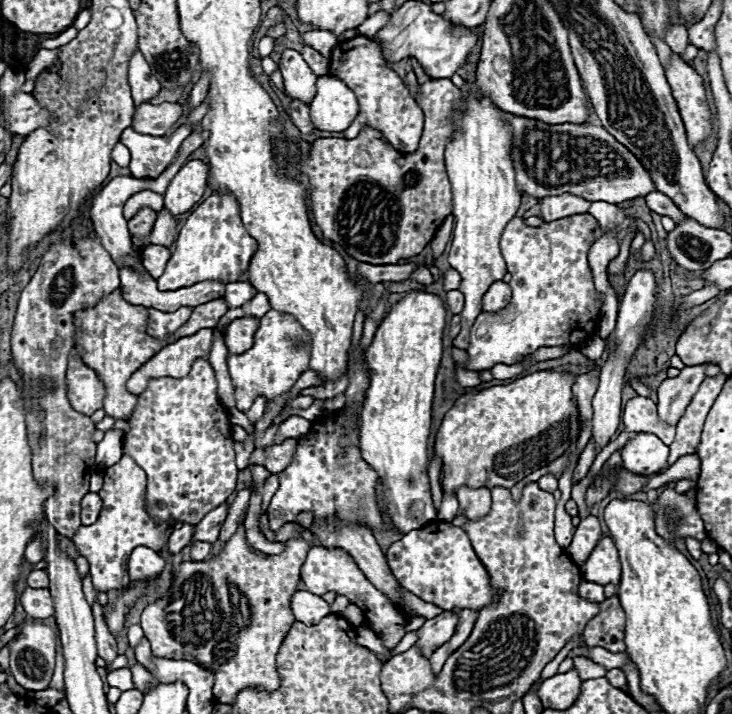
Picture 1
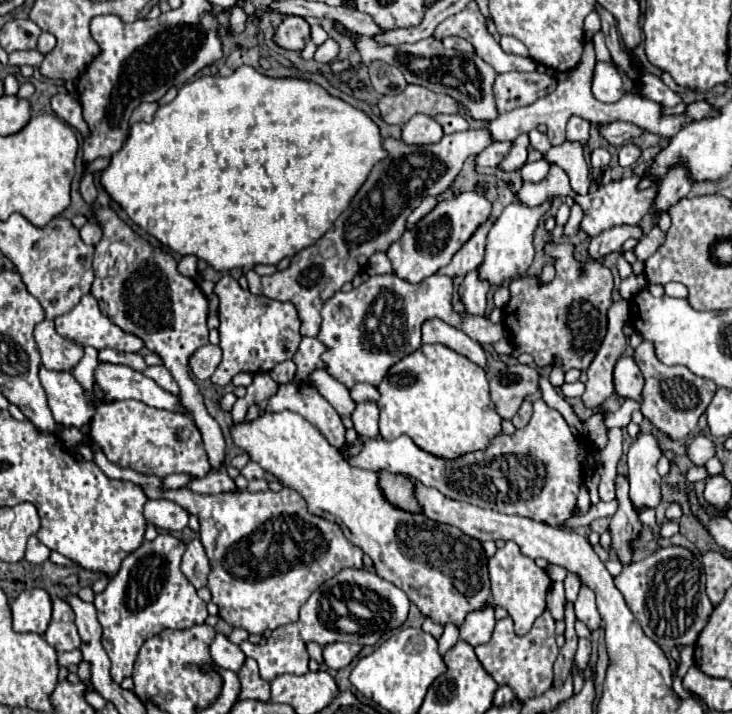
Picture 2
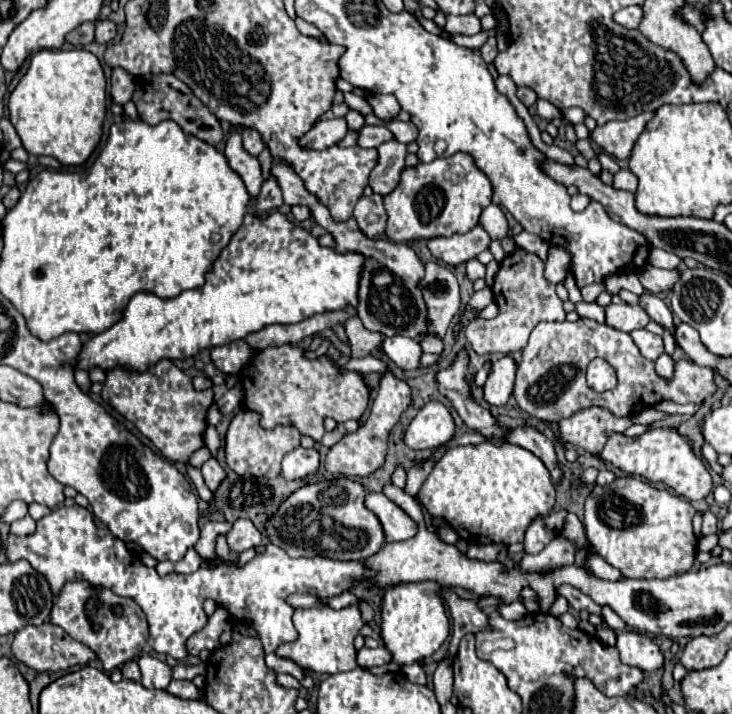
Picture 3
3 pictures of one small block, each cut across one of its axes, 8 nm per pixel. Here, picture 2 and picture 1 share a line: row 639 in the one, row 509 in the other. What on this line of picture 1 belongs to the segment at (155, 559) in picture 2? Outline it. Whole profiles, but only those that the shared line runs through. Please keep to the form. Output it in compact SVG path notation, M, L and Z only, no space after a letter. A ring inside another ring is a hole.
M124 454L114 466L104 470L104 486L98 492L104 500L104 508L92 526L80 526L74 540L76 550L88 558L92 582L98 590L120 590L130 582L128 556L136 546L148 546L160 550L166 540L166 532L174 526L174 520L154 522L146 506L146 474L144 470Z

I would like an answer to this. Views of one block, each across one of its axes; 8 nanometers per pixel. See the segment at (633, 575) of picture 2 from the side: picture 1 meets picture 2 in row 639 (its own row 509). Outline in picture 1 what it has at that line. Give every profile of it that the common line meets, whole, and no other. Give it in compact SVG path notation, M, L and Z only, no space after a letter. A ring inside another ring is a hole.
M666 486L656 500L650 502L654 512L654 530L662 536L668 544L676 540L696 538L704 540L704 522L696 510L696 500L688 498L686 494L678 494L674 488Z

